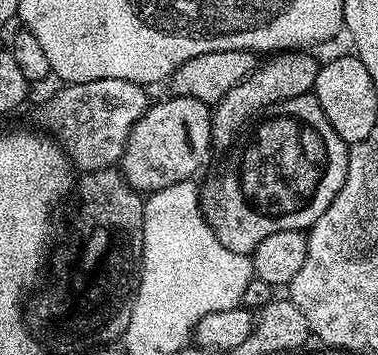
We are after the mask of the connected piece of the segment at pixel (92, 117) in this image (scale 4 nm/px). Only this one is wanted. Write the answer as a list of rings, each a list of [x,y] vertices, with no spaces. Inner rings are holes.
[[[98,79],[69,83],[60,88],[43,107],[43,123],[48,127],[44,128],[61,140],[67,158],[80,172],[114,168],[122,160],[133,125],[149,106],[144,84],[124,79]]]

